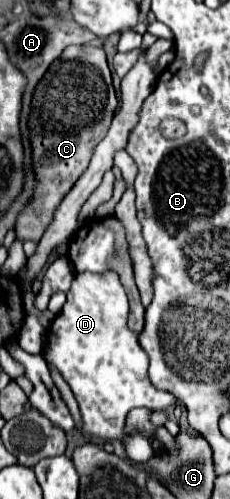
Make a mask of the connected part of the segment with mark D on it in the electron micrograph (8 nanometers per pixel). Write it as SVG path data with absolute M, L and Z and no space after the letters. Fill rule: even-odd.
M78 273L68 291L68 301L64 303L60 315L56 315L50 331L46 335L46 347L42 351L44 359L58 367L66 383L70 385L82 415L82 435L90 443L92 439L120 441L124 445L126 457L134 461L148 461L154 453L152 441L140 431L126 433L126 415L134 407L146 407L150 411L166 411L176 407L176 397L168 391L156 389L148 379L148 353L144 353L136 331L128 327L128 297L116 273Z

